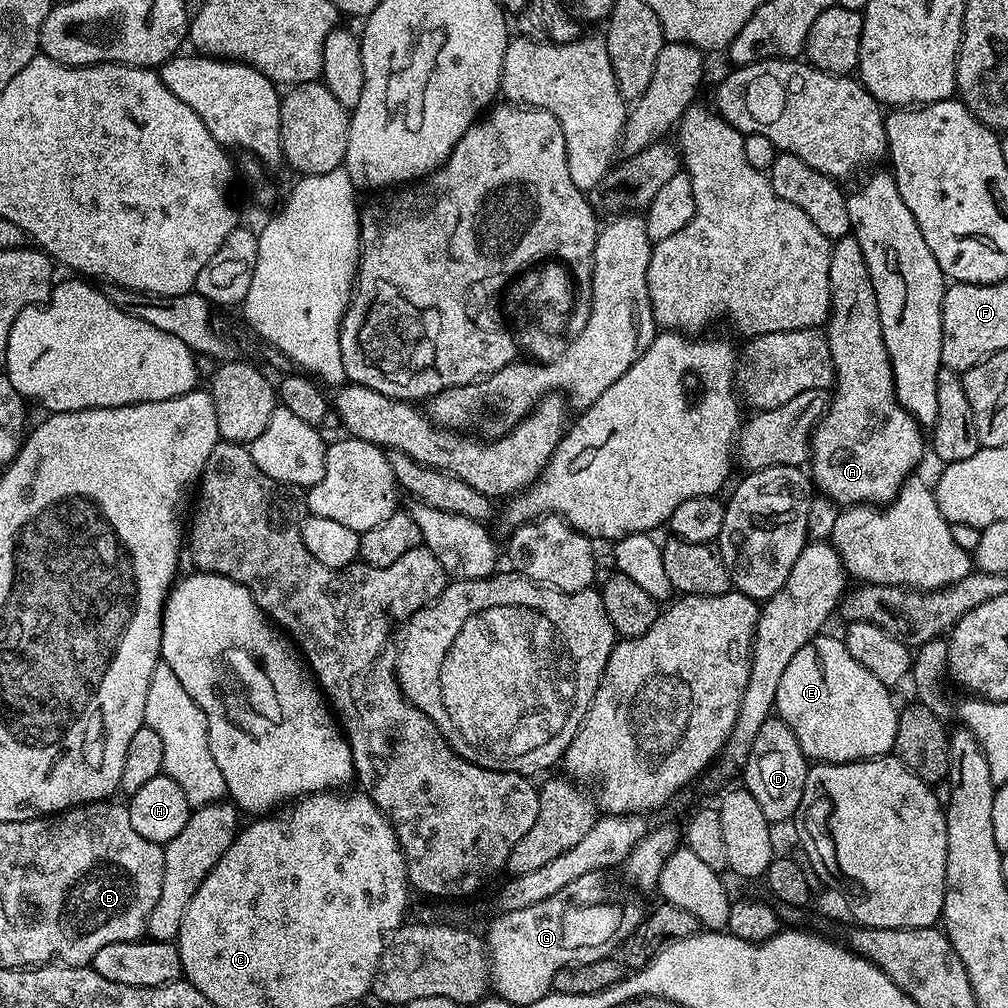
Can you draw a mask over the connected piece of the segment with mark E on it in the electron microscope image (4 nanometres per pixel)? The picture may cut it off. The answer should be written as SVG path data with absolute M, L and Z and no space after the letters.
M827 634L816 636L806 646L802 646L798 650L798 654L794 654L794 658L790 658L790 666L786 666L785 672L782 674L782 682L778 682L778 694L774 705L775 715L786 722L786 726L790 728L794 734L794 738L798 740L798 746L802 749L805 756L812 762L823 762L825 764L849 764L855 760L873 760L875 756L889 755L896 747L896 718L898 715L898 704L892 701L893 693L882 682L878 682L878 678L874 678L874 674L870 674L870 670L866 670L866 666L862 666L852 655L850 650L846 650L843 639Z

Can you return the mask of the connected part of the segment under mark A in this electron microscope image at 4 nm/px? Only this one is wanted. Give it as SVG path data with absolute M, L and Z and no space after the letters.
M849 234L843 236L840 240L832 244L832 253L830 254L830 286L832 287L832 306L830 315L826 321L826 335L828 345L830 346L830 358L832 359L832 370L834 373L834 391L826 404L826 411L820 417L819 424L816 425L816 431L812 433L812 454L810 457L810 480L813 485L816 484L821 493L827 496L829 500L840 506L851 506L854 504L869 503L873 506L883 506L893 500L900 493L900 487L904 481L913 475L912 468L916 468L926 456L926 436L922 433L921 425L916 423L915 418L903 408L898 402L896 391L894 390L894 378L892 377L892 363L886 354L886 342L882 338L882 322L878 318L878 302L874 298L874 286L870 282L870 270L866 270L866 258L862 254L862 246L858 246L856 237Z

